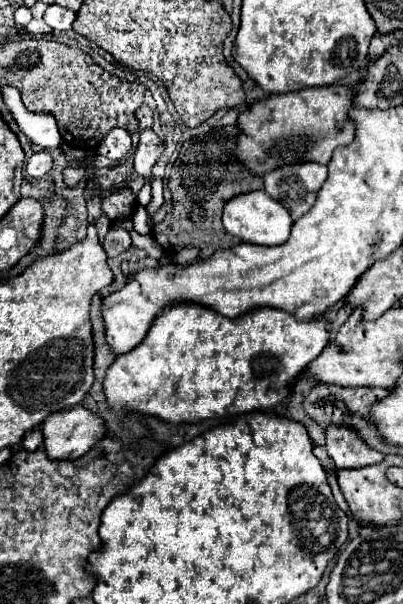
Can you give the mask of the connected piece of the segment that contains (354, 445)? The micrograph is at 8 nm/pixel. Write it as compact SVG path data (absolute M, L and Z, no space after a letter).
M331 425L331 429L327 429L327 453L335 461L337 469L359 469L385 459L385 455L371 449L359 433L343 429L343 425Z

